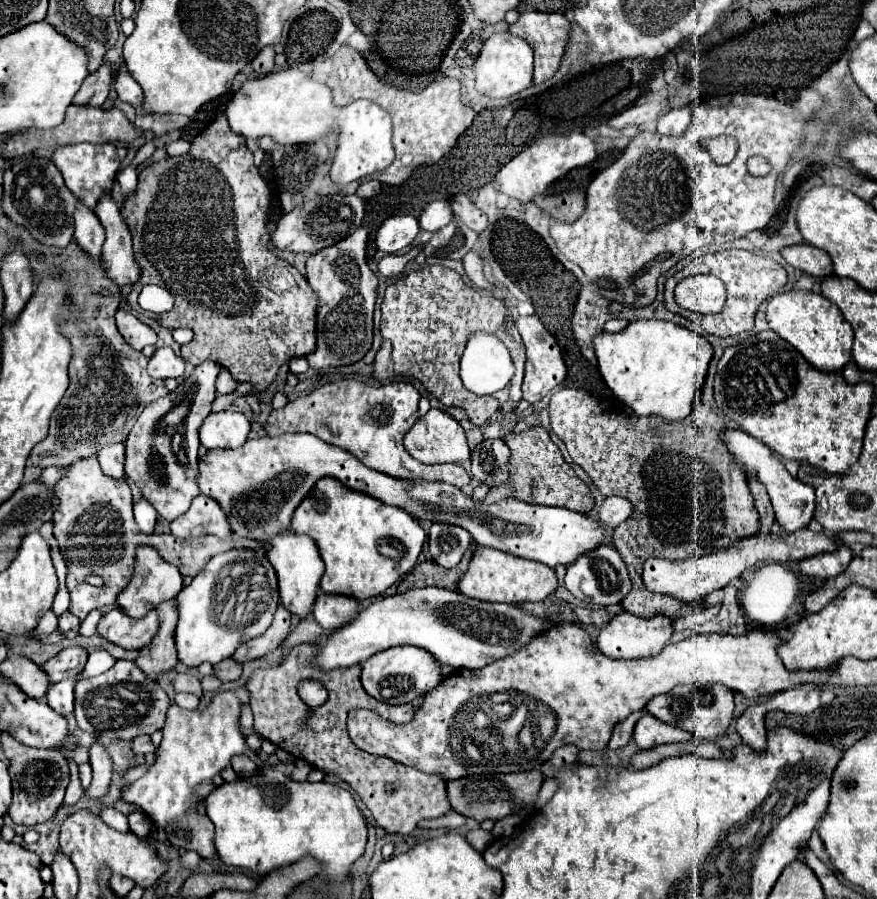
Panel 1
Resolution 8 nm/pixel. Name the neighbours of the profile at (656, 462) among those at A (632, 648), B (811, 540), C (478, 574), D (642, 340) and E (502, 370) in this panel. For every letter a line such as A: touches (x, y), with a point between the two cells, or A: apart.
A: touches (649, 616)
B: touches (684, 560)
C: apart
D: touches (653, 414)
E: apart

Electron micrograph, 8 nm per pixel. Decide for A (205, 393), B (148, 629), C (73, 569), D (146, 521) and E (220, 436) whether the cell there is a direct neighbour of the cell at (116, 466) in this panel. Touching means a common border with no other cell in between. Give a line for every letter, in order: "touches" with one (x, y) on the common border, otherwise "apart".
A: touches (125, 459)
B: apart
C: touches (104, 472)
D: apart
E: apart

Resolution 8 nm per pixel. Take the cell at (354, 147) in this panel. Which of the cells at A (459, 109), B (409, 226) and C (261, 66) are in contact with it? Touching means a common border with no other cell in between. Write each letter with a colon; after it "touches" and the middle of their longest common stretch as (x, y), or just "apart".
A: touches (382, 108)
B: apart
C: touches (265, 74)

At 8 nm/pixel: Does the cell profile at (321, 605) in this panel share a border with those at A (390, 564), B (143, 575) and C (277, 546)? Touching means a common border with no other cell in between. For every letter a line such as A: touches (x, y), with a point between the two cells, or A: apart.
A: touches (340, 594)
B: apart
C: touches (314, 600)

